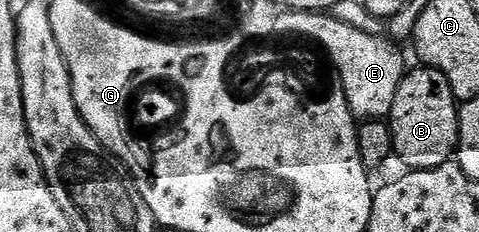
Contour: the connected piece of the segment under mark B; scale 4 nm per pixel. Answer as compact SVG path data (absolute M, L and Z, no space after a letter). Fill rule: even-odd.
M418 68L404 73L393 100L389 115L389 125L394 153L404 162L404 167L412 170L432 170L452 161L459 145L460 103L449 88L449 80L441 72L430 68Z

